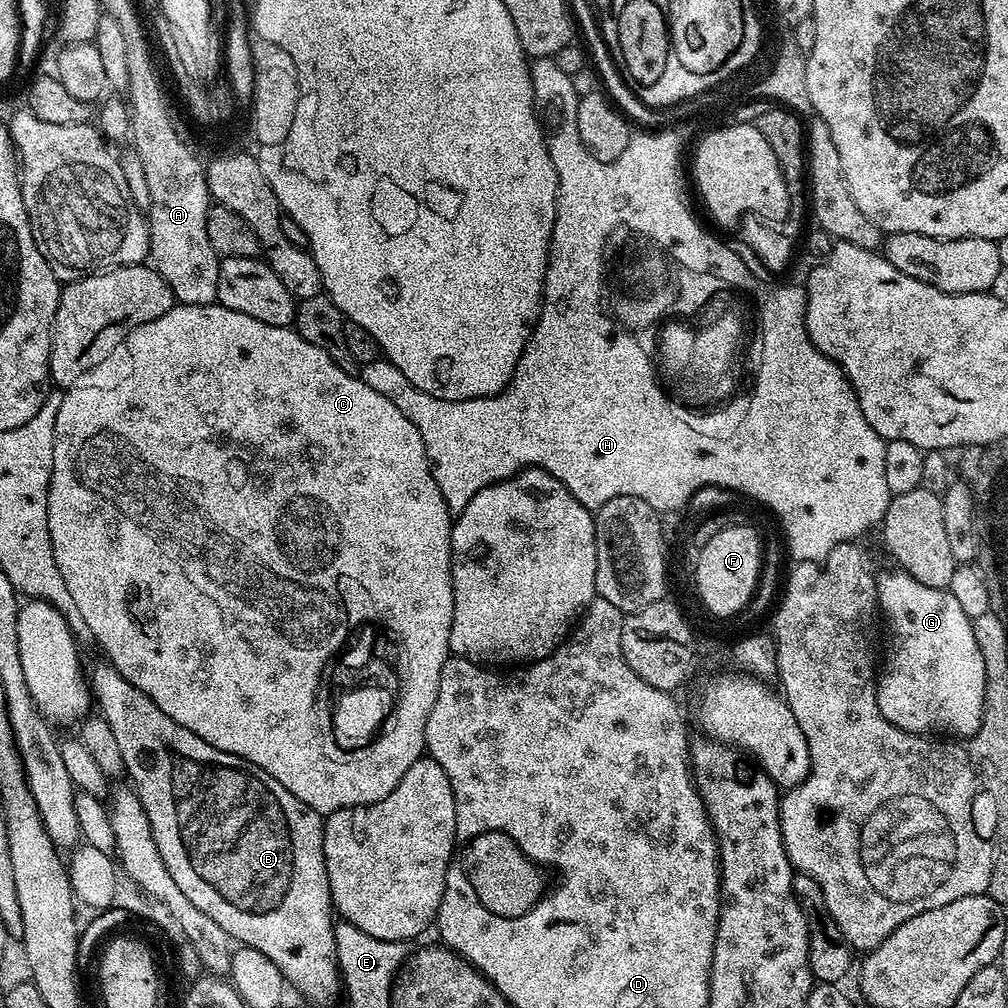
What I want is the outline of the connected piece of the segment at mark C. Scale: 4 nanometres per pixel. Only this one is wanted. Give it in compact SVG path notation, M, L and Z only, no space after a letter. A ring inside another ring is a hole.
M177 303L162 318L154 318L154 322L146 322L132 331L132 356L136 356L136 376L124 384L124 388L115 391L99 391L96 388L80 388L80 392L64 392L62 406L58 407L57 422L54 423L54 458L53 472L48 488L48 518L50 542L53 544L54 561L61 571L66 590L70 590L70 598L74 598L74 606L82 613L82 622L90 626L90 634L94 634L98 648L105 652L107 659L120 671L122 678L126 678L136 689L140 689L159 706L164 714L174 719L192 733L197 734L203 741L210 742L216 749L225 750L226 754L234 754L270 774L274 782L282 782L298 802L306 802L315 812L327 814L342 812L353 808L362 808L366 804L373 804L398 782L402 782L402 774L414 766L425 755L424 735L426 734L426 718L430 710L434 710L434 698L438 698L438 678L442 674L442 666L450 655L450 630L454 622L454 586L452 585L452 525L454 514L446 506L446 498L442 498L442 490L438 490L438 482L434 482L432 468L428 464L426 446L422 442L422 434L418 434L418 426L390 402L390 398L382 398L378 390L370 390L366 382L359 375L341 368L336 361L330 359L318 346L310 346L306 338L302 338L291 327L279 328L270 326L266 322L258 322L258 318L250 318L250 314L238 314L234 310L215 304L182 304ZM140 580L152 589L156 598L156 620L154 626L146 631L134 627L132 620L128 620L128 603L121 605L119 594L127 592L128 581ZM372 640L376 640L376 648L380 648L380 656L392 656L396 660L396 672L400 672L400 708L396 708L396 716L388 720L388 728L384 728L384 736L380 736L380 744L365 752L352 752L352 756L340 756L336 752L336 744L332 744L332 732L328 732L328 704L332 704L332 696L328 692L336 692L336 684L332 680L340 680L344 676L344 664L364 664L364 660L356 660L356 648L360 648L360 656L372 648Z

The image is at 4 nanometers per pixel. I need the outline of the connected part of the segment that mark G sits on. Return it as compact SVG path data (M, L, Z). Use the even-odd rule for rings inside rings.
M895 570L896 572L880 572L876 577L876 598L878 601L879 611L888 619L888 624L892 627L892 657L888 660L888 665L883 665L882 671L878 676L876 686L876 701L878 702L878 710L882 710L882 714L891 724L898 726L907 732L915 732L917 734L943 734L948 738L971 738L976 735L980 729L980 723L984 720L984 687L986 686L986 670L984 669L983 650L979 646L978 632L972 629L974 624L973 617L966 614L966 610L962 610L962 605L958 603L958 598L954 598L954 594L948 588L935 588L934 586L924 586L922 582L915 580L909 572L903 570Z

